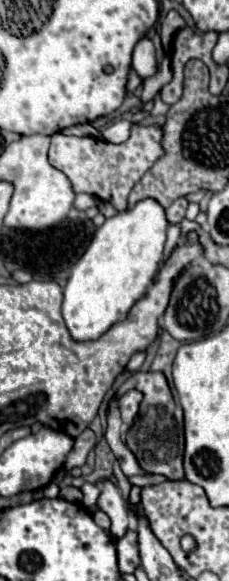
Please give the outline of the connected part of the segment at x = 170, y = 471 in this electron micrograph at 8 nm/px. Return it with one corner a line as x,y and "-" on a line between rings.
134,372
120,388
134,388
144,394
140,402
140,412
126,432
126,446
138,458
146,474
162,474
170,480
182,480
182,454
184,454
184,426
182,408
174,402
166,376
160,372

